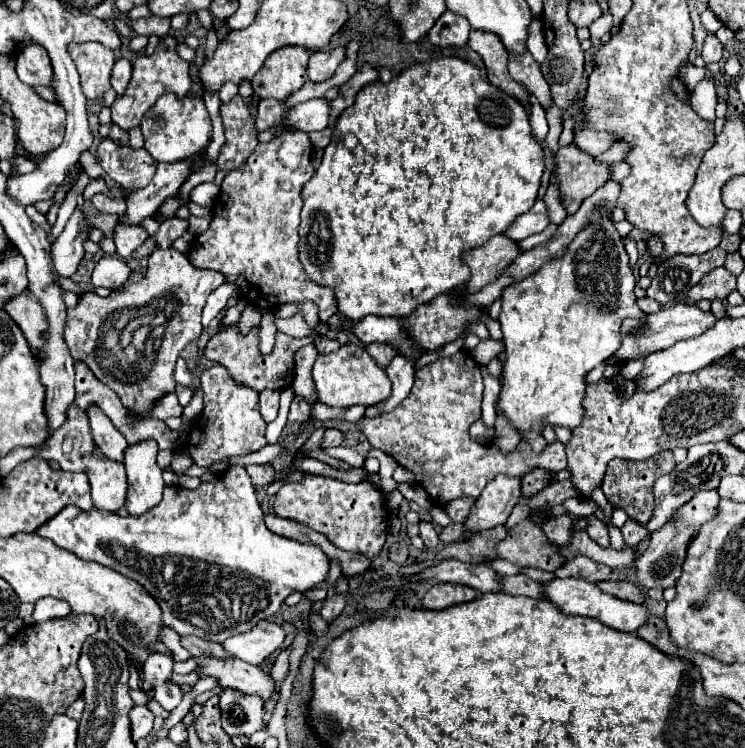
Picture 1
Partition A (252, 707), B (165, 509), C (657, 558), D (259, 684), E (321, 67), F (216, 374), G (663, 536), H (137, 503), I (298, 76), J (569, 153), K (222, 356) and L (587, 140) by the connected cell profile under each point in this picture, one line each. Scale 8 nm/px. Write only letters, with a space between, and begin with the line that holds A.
A
B
C G
D
E
F
H
I
J
K
L

